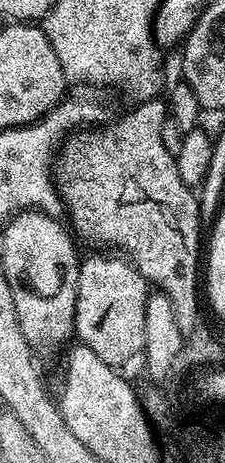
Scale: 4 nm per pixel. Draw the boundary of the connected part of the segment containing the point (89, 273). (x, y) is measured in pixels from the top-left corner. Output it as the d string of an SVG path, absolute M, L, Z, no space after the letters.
M118 254L90 256L81 261L74 331L105 364L123 366L146 346L144 306L148 295L145 278L129 260Z

